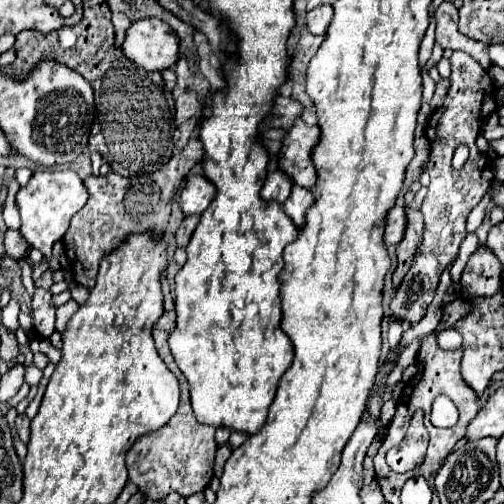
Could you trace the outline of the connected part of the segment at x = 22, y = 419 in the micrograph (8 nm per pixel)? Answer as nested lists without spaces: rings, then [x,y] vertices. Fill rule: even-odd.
[[[18,415],[16,417],[16,433],[20,435],[22,443],[28,443],[28,435],[30,435],[30,419],[26,415]]]

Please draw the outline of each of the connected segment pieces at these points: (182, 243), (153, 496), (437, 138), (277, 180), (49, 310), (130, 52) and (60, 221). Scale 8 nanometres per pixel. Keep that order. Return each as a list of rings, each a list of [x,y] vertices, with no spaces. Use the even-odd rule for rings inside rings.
[[[192,215],[192,217],[186,217],[184,221],[182,221],[182,225],[178,227],[178,231],[176,231],[176,245],[178,247],[186,247],[188,245],[188,239],[190,239],[190,235],[194,233],[194,229],[196,229],[196,225],[198,225],[198,215]]]
[[[176,311],[164,313],[154,325],[154,341],[156,341],[158,355],[162,357],[166,367],[176,375],[180,383],[180,407],[170,419],[170,423],[154,431],[154,435],[142,435],[140,439],[136,439],[136,443],[126,453],[128,477],[134,485],[138,485],[138,489],[146,497],[150,497],[150,501],[162,501],[172,491],[184,497],[190,497],[206,489],[206,485],[212,479],[212,465],[214,465],[214,455],[218,447],[214,439],[216,427],[202,425],[194,419],[194,411],[190,407],[190,387],[186,383],[186,377],[174,363],[174,355],[168,349],[168,337],[170,337],[170,331],[174,331],[174,323],[176,323]]]
[[[454,51],[450,57],[450,63],[452,63],[450,91],[446,95],[442,109],[432,113],[426,127],[428,129],[426,135],[430,141],[430,165],[428,165],[430,185],[428,185],[428,195],[424,197],[424,203],[422,203],[422,215],[424,215],[422,243],[418,247],[418,255],[414,255],[414,263],[410,265],[406,279],[402,279],[402,285],[396,289],[390,301],[392,319],[400,323],[408,323],[408,325],[416,325],[424,317],[428,305],[432,303],[442,269],[456,259],[460,243],[466,237],[468,213],[480,203],[480,199],[486,195],[490,187],[482,183],[482,177],[488,165],[486,163],[478,165],[482,159],[482,153],[476,147],[476,137],[480,133],[482,121],[496,109],[494,85],[486,69],[470,55],[462,51]],[[458,145],[466,145],[470,149],[470,159],[460,171],[452,169],[450,165],[454,149]]]
[[[276,169],[272,173],[268,173],[264,185],[262,185],[262,191],[260,191],[260,197],[270,201],[278,201],[278,203],[284,203],[288,197],[290,197],[290,191],[292,191],[292,185],[294,181],[290,179],[290,175],[286,175],[282,169]]]
[[[36,287],[34,291],[34,301],[32,301],[32,307],[34,307],[34,331],[40,335],[40,337],[50,337],[54,333],[54,321],[56,321],[56,307],[52,303],[52,293],[50,291],[44,291],[42,287]]]
[[[138,19],[126,29],[122,51],[146,71],[164,71],[178,61],[178,37],[160,19]]]
[[[72,169],[36,171],[28,181],[28,185],[22,187],[16,195],[16,203],[20,207],[20,217],[22,217],[22,227],[20,227],[22,237],[30,247],[40,249],[44,257],[50,259],[52,243],[62,239],[62,235],[70,225],[72,215],[84,207],[86,199],[88,199],[88,191],[82,185],[82,179]]]

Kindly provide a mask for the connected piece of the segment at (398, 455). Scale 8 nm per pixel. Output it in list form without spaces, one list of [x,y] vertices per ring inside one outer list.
[[[418,410],[411,419],[404,443],[398,449],[390,449],[386,455],[386,461],[396,473],[402,473],[406,469],[418,467],[424,461],[427,447],[428,431],[424,425],[424,412]]]

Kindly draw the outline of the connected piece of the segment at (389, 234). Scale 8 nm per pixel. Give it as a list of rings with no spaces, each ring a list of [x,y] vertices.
[[[398,203],[386,213],[386,227],[384,227],[384,243],[386,245],[398,245],[404,235],[406,225],[406,213],[404,207]]]

